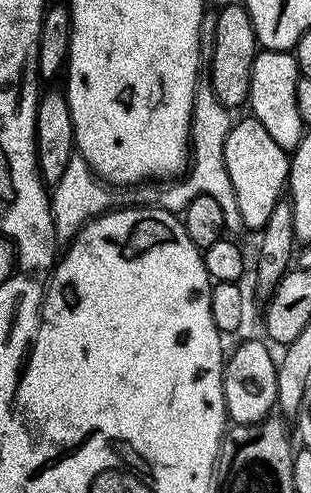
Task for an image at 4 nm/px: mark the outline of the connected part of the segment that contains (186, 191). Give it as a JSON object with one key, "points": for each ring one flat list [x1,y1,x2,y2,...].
{"points":[[209,78,199,79,198,97,194,103,194,125,190,128,192,141,192,163,188,171,177,182,166,182,161,186,146,186,141,189,142,196,147,205,160,207,166,212,175,214,185,213,187,206,196,202,196,198,207,196,216,198,220,206,224,206,227,229,241,229,243,227,238,209,238,195,232,186,232,178,228,174,226,165,226,147,228,146,228,134,234,129,236,120,231,109,225,108,216,98,214,87]]}

